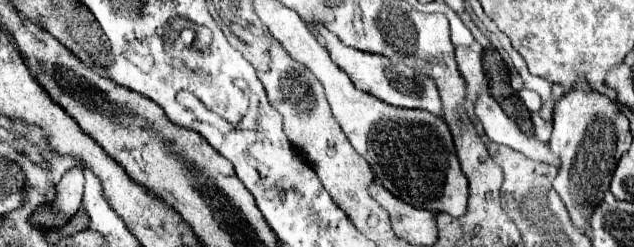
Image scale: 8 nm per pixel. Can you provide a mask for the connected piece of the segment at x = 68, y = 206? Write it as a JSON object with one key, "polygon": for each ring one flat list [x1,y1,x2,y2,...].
{"polygon":[[82,167,68,169,56,189,58,195,54,199,54,209,66,217,76,215,84,193,84,169]]}

